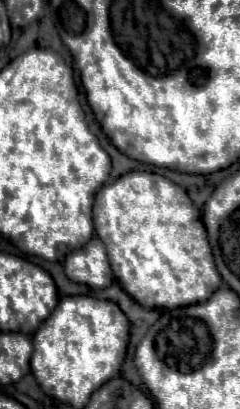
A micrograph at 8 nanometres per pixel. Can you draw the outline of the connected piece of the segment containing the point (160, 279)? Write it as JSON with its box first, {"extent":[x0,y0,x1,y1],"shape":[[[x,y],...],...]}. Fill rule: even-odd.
{"extent":[94,172,222,308],"shape":[[[128,172],[98,190],[94,228],[106,246],[114,276],[146,308],[174,308],[206,302],[222,284],[206,228],[186,190],[152,172]]]}

